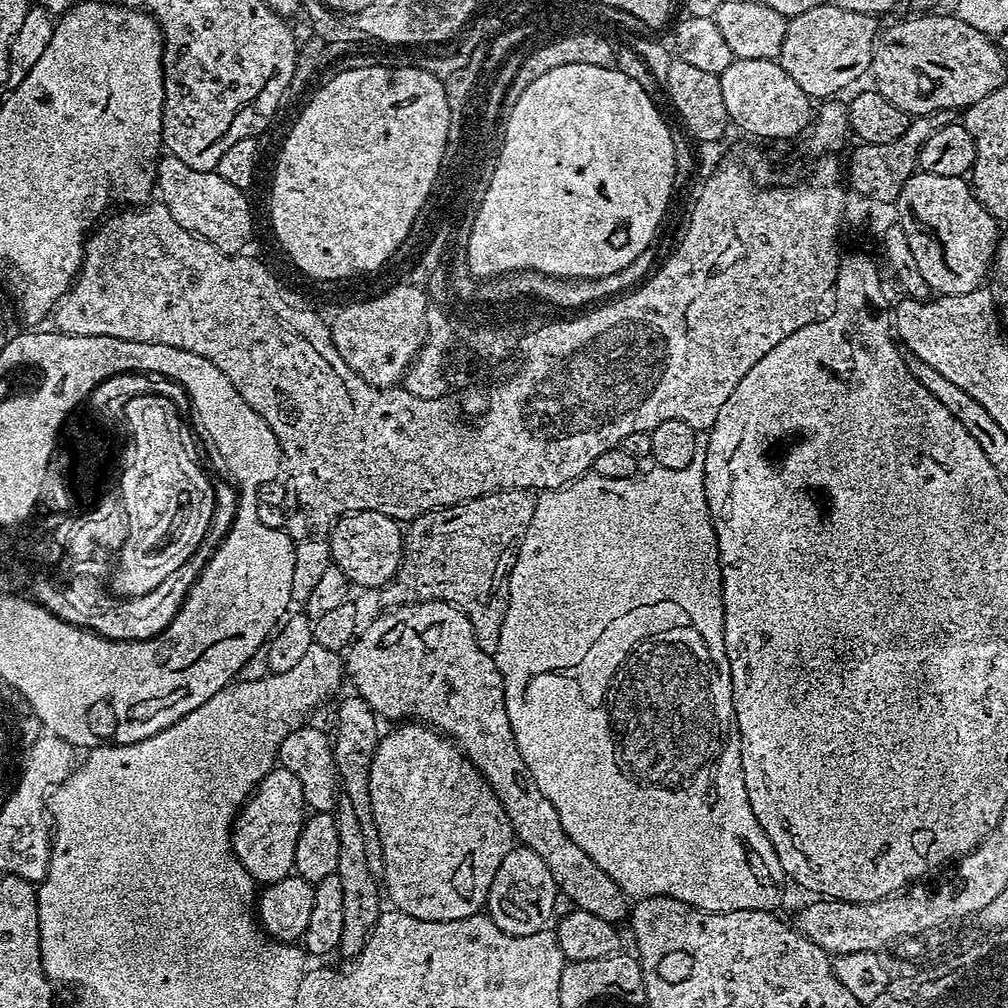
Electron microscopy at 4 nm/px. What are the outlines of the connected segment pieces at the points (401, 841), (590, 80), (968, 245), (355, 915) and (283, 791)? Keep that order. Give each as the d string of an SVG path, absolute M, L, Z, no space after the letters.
M404 722L393 732L385 731L380 738L380 745L376 747L376 754L372 759L370 772L370 800L372 802L372 818L375 827L380 829L380 841L384 847L384 867L382 880L386 885L386 892L392 895L392 900L399 911L410 914L414 918L423 920L461 920L467 916L475 916L488 903L488 891L494 882L494 874L498 874L498 866L502 866L502 858L514 847L514 833L512 823L496 796L495 790L484 780L479 769L468 760L463 747L455 740L423 722Z
M562 65L558 69L551 69L548 73L544 74L542 78L535 79L534 82L530 82L530 86L526 91L522 93L522 98L518 100L518 104L514 106L512 113L506 118L505 126L502 128L502 142L504 138L504 145L500 148L500 157L494 160L494 165L498 168L498 171L493 175L495 180L492 180L491 190L486 190L479 197L480 204L475 209L475 216L473 218L473 232L470 234L468 244L468 262L466 267L472 273L473 276L487 277L502 274L503 271L510 270L522 270L523 268L529 268L530 270L541 271L544 274L556 275L556 276L573 276L574 278L584 279L598 279L599 276L614 274L615 271L622 270L624 267L629 266L630 262L634 261L634 258L638 258L643 252L649 251L653 247L652 239L656 236L656 231L660 228L660 223L664 220L664 211L668 208L668 199L672 196L672 183L678 180L678 173L675 162L675 148L674 148L674 133L668 129L666 121L660 117L660 112L656 109L657 101L653 97L648 96L645 90L642 90L641 86L638 86L633 78L628 78L626 74L619 71L617 67L612 69L602 69L601 66L590 65Z
M917 170L912 173L910 178L906 178L906 186L902 186L902 190L894 202L902 202L904 206L908 204L922 222L926 222L930 228L934 228L938 232L938 236L944 240L946 252L986 252L986 250L990 250L990 255L995 257L998 243L998 231L996 232L998 221L976 201L976 196L965 177L942 178L942 174L930 174Z
M346 798L341 799L338 805L336 825L340 843L336 875L342 878L342 894L346 897L346 922L342 924L342 940L338 952L339 955L348 956L347 958L355 958L360 955L364 944L368 941L368 936L374 930L380 917L382 884L366 854L366 834L362 822L358 818L354 806Z
M277 766L249 796L234 825L233 848L254 880L267 886L276 880L293 875L296 863L294 850L306 819L302 782L290 770Z

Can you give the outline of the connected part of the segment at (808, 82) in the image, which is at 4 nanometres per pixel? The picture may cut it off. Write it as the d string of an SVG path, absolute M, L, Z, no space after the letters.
M821 2L802 14L791 17L786 26L786 38L782 38L782 50L778 57L778 63L798 86L810 98L832 98L837 95L839 88L848 88L855 80L869 75L872 67L872 49L878 39L878 28L876 32L877 17L858 14L850 10L842 10L834 2Z

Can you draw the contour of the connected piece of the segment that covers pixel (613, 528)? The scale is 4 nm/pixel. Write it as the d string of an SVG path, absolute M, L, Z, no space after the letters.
M697 458L682 470L666 470L653 467L652 472L637 475L630 480L618 478L602 478L595 474L582 476L571 484L555 490L548 490L536 501L534 518L530 518L530 530L526 530L526 538L520 542L516 554L516 564L510 574L510 602L506 610L506 622L502 622L502 638L498 642L498 650L494 653L496 665L504 679L504 697L506 698L506 714L510 718L510 730L514 730L514 742L518 742L518 750L522 750L522 758L526 758L526 766L530 766L530 774L534 774L534 782L542 786L542 794L554 802L554 810L558 810L558 818L562 818L562 826L566 834L614 882L629 898L645 896L669 896L678 898L695 908L707 912L733 912L734 910L762 910L767 912L775 909L780 900L780 891L786 885L786 877L782 870L782 862L778 862L778 854L774 854L774 846L770 838L758 826L758 818L754 818L754 810L750 810L750 798L746 798L746 782L742 778L742 754L740 753L740 735L736 732L736 715L732 701L732 679L730 678L730 662L726 658L724 645L724 607L722 606L722 586L720 585L720 559L712 519L708 513L706 490L704 489L704 461Z

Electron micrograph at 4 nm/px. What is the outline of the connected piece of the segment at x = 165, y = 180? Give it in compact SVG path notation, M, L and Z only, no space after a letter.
M168 154L161 159L156 171L156 188L159 199L174 214L174 220L186 230L190 230L195 236L201 236L204 240L209 240L218 250L223 252L239 253L240 248L252 236L252 204L247 200L245 189L233 186L231 182L226 182L226 178L219 176L214 170L203 172L194 170L186 166L178 157Z

